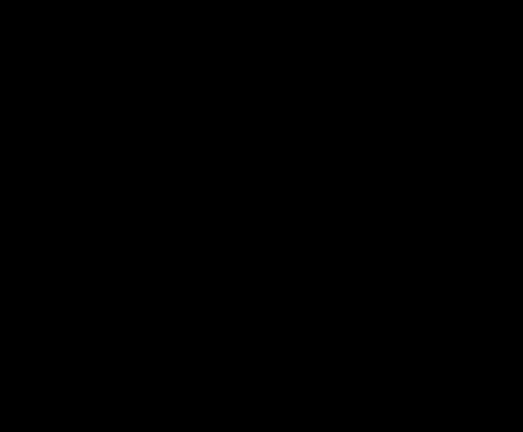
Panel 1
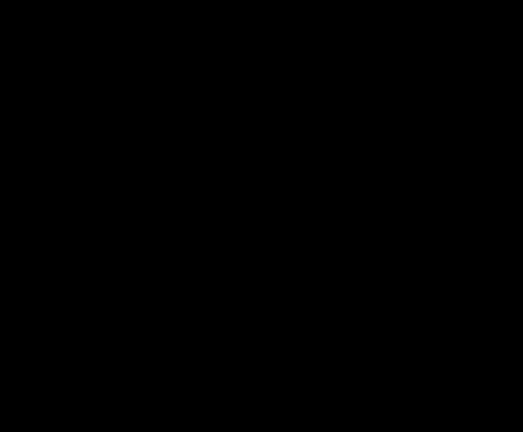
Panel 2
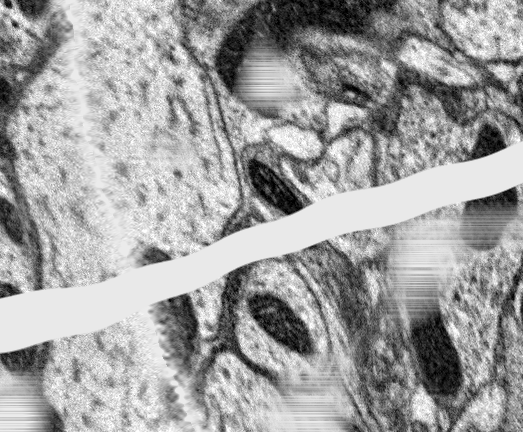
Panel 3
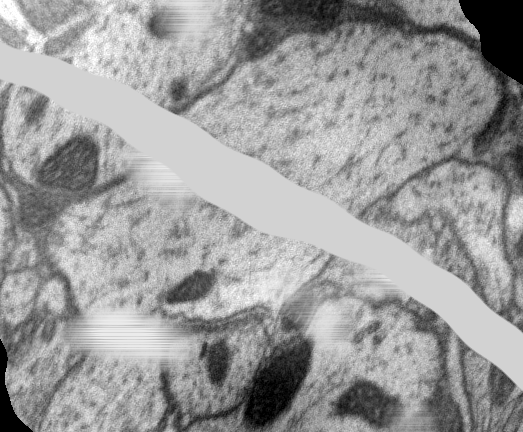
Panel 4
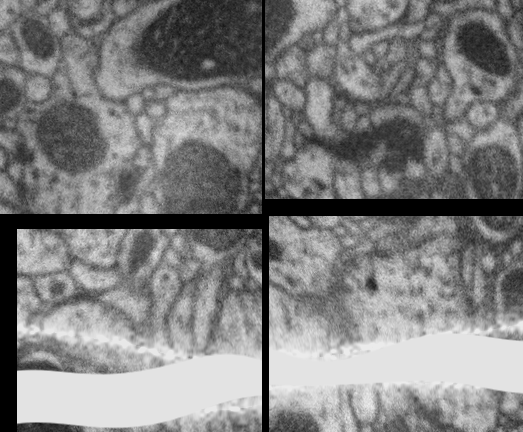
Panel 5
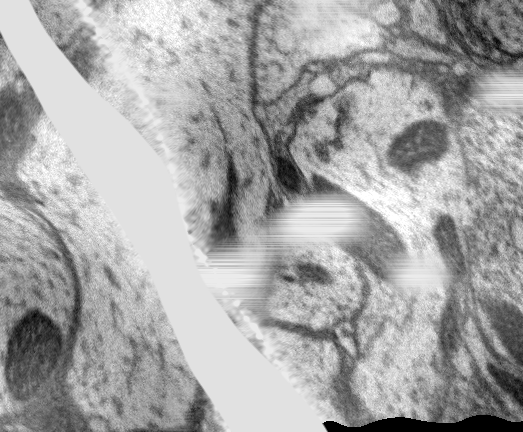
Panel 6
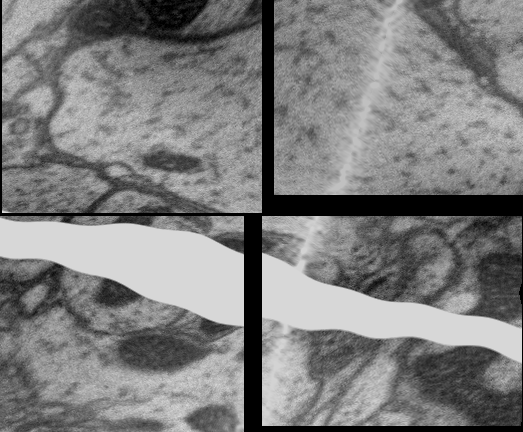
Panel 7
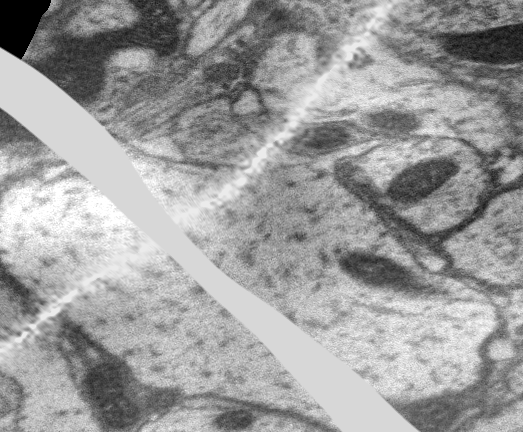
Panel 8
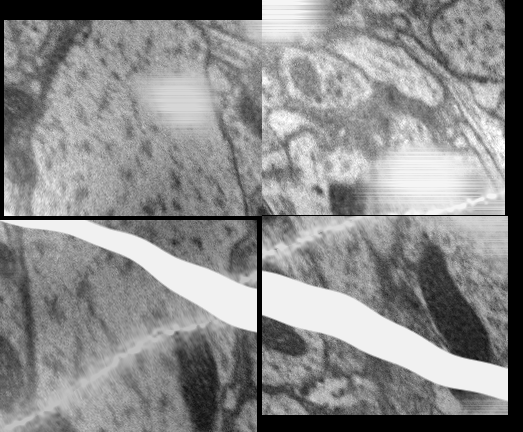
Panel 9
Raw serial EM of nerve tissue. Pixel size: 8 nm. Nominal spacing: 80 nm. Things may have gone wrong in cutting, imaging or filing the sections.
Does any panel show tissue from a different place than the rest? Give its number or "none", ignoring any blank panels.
5

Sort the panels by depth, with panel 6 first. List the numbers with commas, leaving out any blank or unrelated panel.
6, 4, 7, 8, 9, 3

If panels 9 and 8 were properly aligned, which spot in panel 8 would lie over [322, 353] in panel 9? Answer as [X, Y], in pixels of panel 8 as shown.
[464, 148]

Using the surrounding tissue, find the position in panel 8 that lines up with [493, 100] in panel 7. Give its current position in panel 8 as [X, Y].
[33, 279]

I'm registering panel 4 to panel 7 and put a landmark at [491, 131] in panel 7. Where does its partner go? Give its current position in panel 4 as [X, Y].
[435, 63]

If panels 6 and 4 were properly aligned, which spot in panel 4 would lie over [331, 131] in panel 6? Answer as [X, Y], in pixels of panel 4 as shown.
[365, 330]

